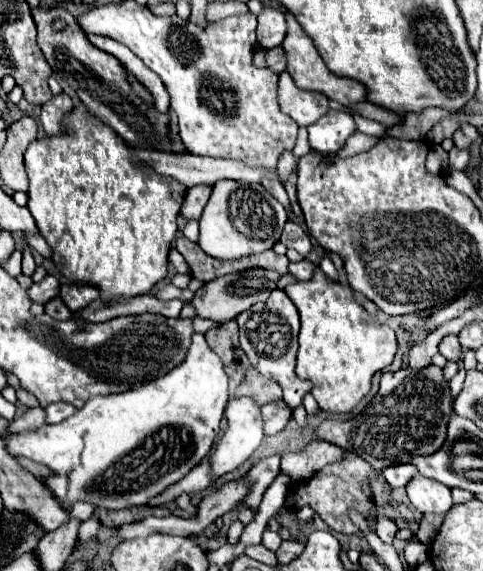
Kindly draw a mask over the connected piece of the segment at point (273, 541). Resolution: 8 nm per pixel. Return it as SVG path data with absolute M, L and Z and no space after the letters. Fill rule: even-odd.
M266 529L264 535L262 535L262 541L264 541L264 547L268 547L270 551L278 551L278 547L280 547L280 543L282 543L282 537L280 537L276 531Z

